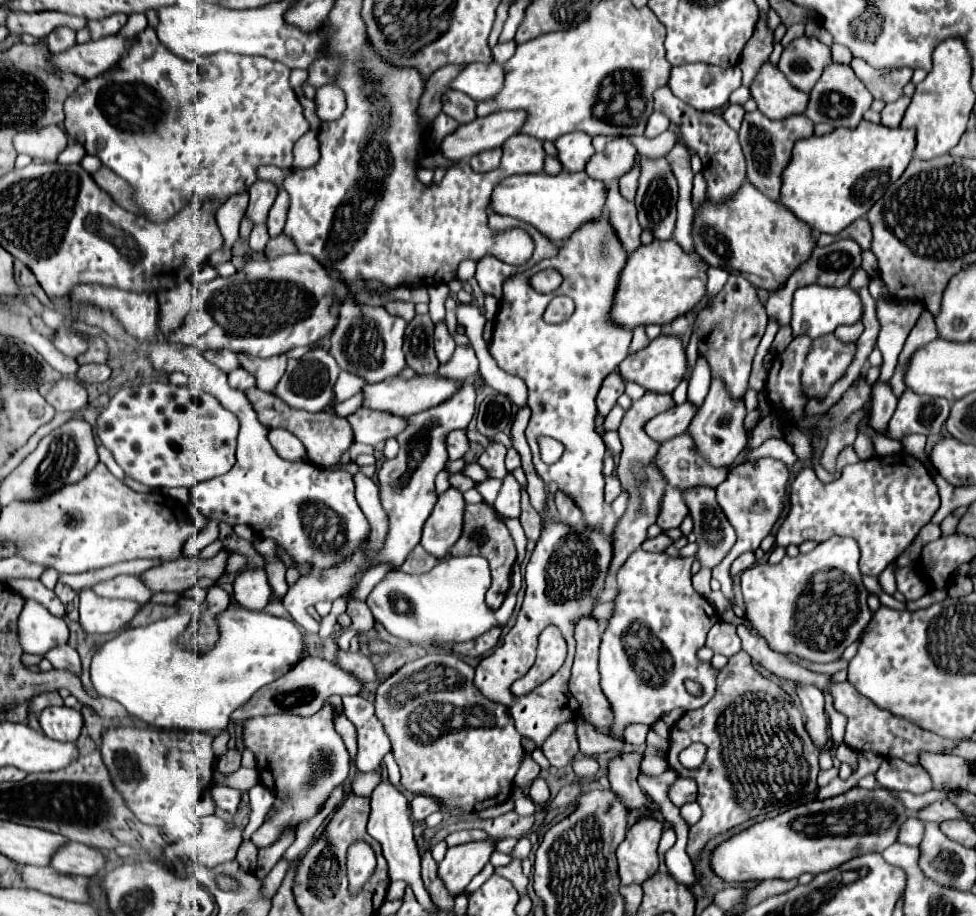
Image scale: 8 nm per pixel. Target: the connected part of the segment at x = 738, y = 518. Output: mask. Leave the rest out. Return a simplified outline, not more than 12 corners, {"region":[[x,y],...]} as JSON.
{"region":[[744,461],[716,487],[738,539],[712,569],[732,597],[730,565],[756,551],[784,511],[788,467]]}

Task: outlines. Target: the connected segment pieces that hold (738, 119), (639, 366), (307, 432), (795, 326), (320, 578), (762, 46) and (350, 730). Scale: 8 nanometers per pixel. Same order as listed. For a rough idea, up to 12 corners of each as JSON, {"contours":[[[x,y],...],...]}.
{"contours":[[[732,105],[722,111],[732,129],[740,129],[742,105]],[[660,335],[620,363],[624,381],[672,393],[688,375],[678,337]],[[246,391],[268,429],[286,429],[314,465],[340,463],[354,443],[346,417],[288,407],[272,393]],[[806,285],[794,293],[791,328],[810,339],[862,321],[850,287]],[[364,551],[334,569],[310,569],[282,603],[308,635],[320,622],[306,607],[332,601],[348,589]],[[762,11],[754,35],[744,45],[742,85],[750,87],[756,71],[772,53],[774,31]],[[344,713],[336,717],[336,731],[346,743],[350,759],[356,757],[356,729]]]}

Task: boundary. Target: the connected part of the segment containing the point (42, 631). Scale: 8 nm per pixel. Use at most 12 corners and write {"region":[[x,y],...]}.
{"region":[[26,599],[18,619],[24,653],[68,641],[64,619]]}

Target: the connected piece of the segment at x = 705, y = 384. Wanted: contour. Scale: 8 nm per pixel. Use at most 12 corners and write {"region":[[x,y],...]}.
{"region":[[698,357],[690,383],[688,399],[704,403],[710,389],[710,369]]}

